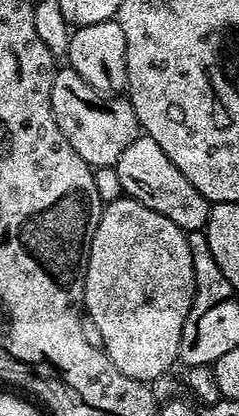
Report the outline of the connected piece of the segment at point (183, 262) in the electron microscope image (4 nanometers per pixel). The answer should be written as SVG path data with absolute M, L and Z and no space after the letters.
M123 198L102 209L88 258L84 312L101 331L106 357L116 366L116 370L120 370L120 374L128 374L128 378L157 382L178 360L184 322L194 297L192 250L186 238L187 233L168 222L164 214L148 210L148 206L138 200Z

